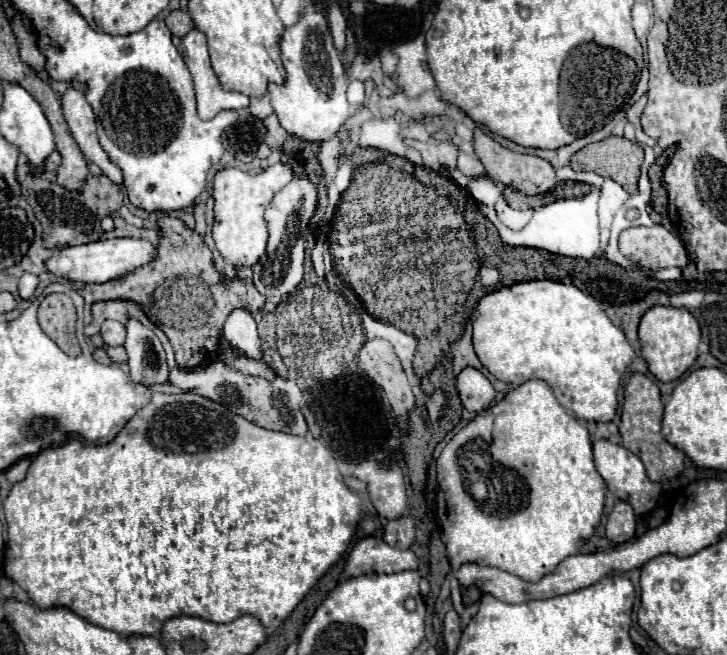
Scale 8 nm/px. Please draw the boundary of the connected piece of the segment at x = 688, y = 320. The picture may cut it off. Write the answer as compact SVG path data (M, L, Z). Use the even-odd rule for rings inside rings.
M653 306L645 312L639 324L639 340L643 346L643 358L651 374L659 382L671 382L681 378L697 360L697 346L701 342L701 328L697 318L687 308L673 306Z

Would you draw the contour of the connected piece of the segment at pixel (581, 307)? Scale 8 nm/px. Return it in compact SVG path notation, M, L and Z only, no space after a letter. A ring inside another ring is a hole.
M535 248L535 250L539 250L539 256L541 256L541 252L545 252L545 254L547 254L547 256L549 256L549 260L547 260L547 264L549 264L549 266L547 266L547 272L549 272L549 274L547 274L547 272L545 272L545 268L543 268L543 256L541 256L541 258L539 258L539 260L541 260L541 270L539 270L539 272L543 272L543 274L541 274L541 276L544 276L544 278L546 278L546 279L550 279L550 280L541 280L541 276L539 276L539 278L537 278L537 280L526 280L526 281L531 281L531 282L517 282L517 284L513 284L513 286L505 286L505 288L501 288L501 290L497 290L497 292L491 292L491 294L487 294L487 296L485 296L485 298L483 298L483 300L481 300L481 302L479 302L479 306L477 306L477 308L479 308L479 318L477 318L477 320L475 320L475 328L473 328L473 346L475 346L475 354L477 354L477 356L479 356L479 360L481 360L481 364L483 364L483 366L485 366L485 368L487 368L487 370L489 370L489 372L491 372L491 374L493 374L493 376L495 376L495 378L497 378L497 380L501 380L501 382L507 382L507 384L511 384L511 386L519 386L519 384L523 384L523 382L525 382L525 380L531 380L531 378L539 378L539 380L545 380L545 382L547 382L547 384L549 384L549 386L551 386L551 390L553 390L553 394L555 394L555 398L557 398L557 400L559 400L559 402L561 402L561 404L563 404L563 406L565 406L565 408L567 408L567 410L569 410L569 412L573 412L573 414L575 414L575 418L579 418L579 420L585 420L585 422L589 422L589 420L593 420L593 422L611 422L611 420L613 420L613 418L615 418L615 414L617 414L617 404L619 404L619 402L617 402L617 390L619 390L619 388L620 388L620 387L621 387L621 386L622 386L622 381L623 381L623 377L624 377L624 376L625 376L625 375L626 375L626 373L627 373L627 370L628 370L628 368L629 368L629 367L630 367L630 366L631 366L631 364L632 364L632 362L633 362L633 360L635 360L635 357L636 357L636 350L640 350L640 349L641 349L641 346L640 346L640 343L639 343L639 344L631 344L631 342L629 342L629 340L627 340L627 338L625 338L625 334L623 334L623 330L621 330L621 328L617 328L617 324L615 324L615 308L617 308L617 306L625 306L625 304L621 304L621 305L615 305L615 304L607 304L607 302L601 302L601 300L597 300L597 299L596 299L596 298L591 298L591 296L587 296L587 294L583 294L583 292L581 292L581 291L583 291L583 290L581 290L581 288L585 288L585 290L586 290L586 287L587 287L587 268L585 268L585 262L587 262L587 260L585 260L585 259L581 259L581 258L571 258L571 257L565 257L565 256L564 256L564 257L563 257L563 256L559 256L559 255L554 255L554 254L551 254L551 253L550 253L550 252L547 252L547 251L545 251L545 250L541 250L541 249L536 249L536 248ZM563 260L568 260L568 261L572 261L572 263L571 263L571 264L572 264L572 269L571 269L571 272L569 272L569 274L570 274L570 276L571 276L571 278L572 278L572 283L573 283L573 284L574 284L574 285L575 285L575 286L576 286L576 287L577 287L577 288L575 288L575 286L571 286L571 284L569 284L569 286L567 286L567 284L566 284L566 283L570 283L570 282L571 282L571 278L568 278L568 280L561 280L561 279L559 279L559 280L560 280L560 281L561 281L561 282L563 282L563 283L565 283L565 284L561 284L561 282L553 282L553 280L554 280L554 281L555 281L555 269L556 269L556 263L557 263L557 264L558 264L558 262L560 262L560 261L563 261Z

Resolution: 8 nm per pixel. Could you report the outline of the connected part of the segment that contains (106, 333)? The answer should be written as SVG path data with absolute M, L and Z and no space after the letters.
M105 320L101 326L101 338L107 346L123 346L125 344L125 326L117 320Z

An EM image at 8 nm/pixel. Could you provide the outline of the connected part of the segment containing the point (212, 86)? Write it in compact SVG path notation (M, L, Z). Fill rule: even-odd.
M193 28L189 34L181 38L179 52L193 76L193 88L197 96L197 114L203 120L213 118L221 110L247 108L249 98L243 94L225 92L211 68L207 38L201 30Z

